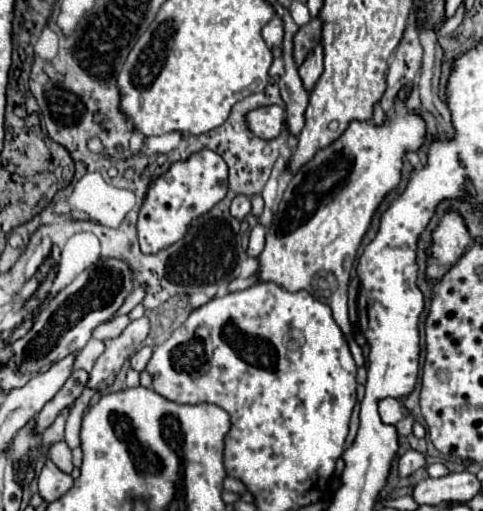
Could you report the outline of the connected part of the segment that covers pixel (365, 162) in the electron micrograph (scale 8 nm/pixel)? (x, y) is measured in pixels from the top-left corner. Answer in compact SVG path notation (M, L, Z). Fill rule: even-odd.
M400 91L396 99L396 119L386 119L384 125L372 125L368 121L350 123L350 127L336 143L318 151L318 155L300 173L292 177L292 181L288 183L282 195L280 211L274 217L270 229L266 231L266 247L260 255L262 281L272 281L292 293L300 289L310 291L310 295L314 295L318 301L326 303L332 309L334 321L346 335L350 333L348 281L350 281L350 271L356 259L358 245L370 227L378 203L384 199L388 191L392 191L400 183L404 153L416 151L424 143L426 125L418 115L406 109L404 101L406 95L404 91Z

